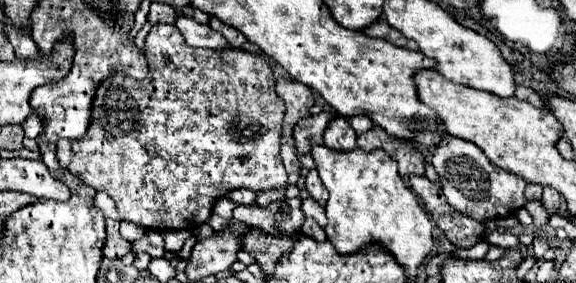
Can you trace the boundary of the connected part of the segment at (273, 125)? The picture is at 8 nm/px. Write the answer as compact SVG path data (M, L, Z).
M157 24L149 30L145 38L145 56L149 66L149 76L143 82L129 82L129 76L125 72L113 73L111 78L103 80L97 88L97 96L93 100L93 114L91 114L91 126L87 134L81 140L69 140L69 142L57 142L57 160L63 168L67 168L71 174L81 178L87 186L101 190L109 194L123 220L135 222L143 228L165 232L165 230L195 230L201 224L207 222L207 218L213 212L213 206L219 198L223 198L227 192L237 188L249 188L249 190L273 190L283 188L287 184L287 172L281 162L281 122L285 116L285 104L275 92L275 76L269 68L269 64L257 56L249 54L245 50L227 48L227 50L205 50L205 48L193 48L181 38L181 32L173 24Z

